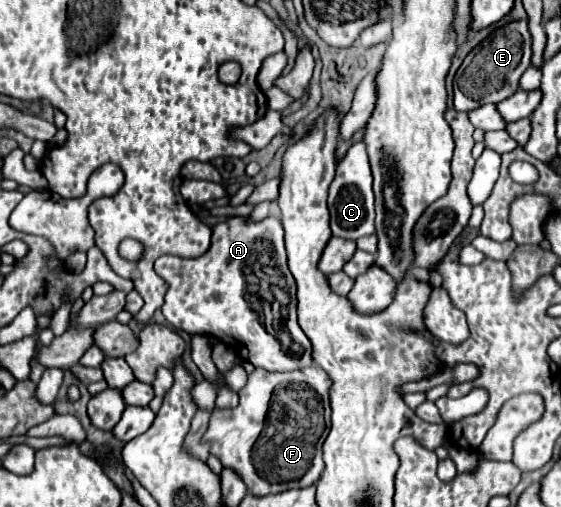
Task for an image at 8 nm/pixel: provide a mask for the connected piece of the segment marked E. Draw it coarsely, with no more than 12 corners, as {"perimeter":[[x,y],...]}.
{"perimeter":[[526,21],[496,29],[454,75],[468,113],[518,91],[530,65]]}

